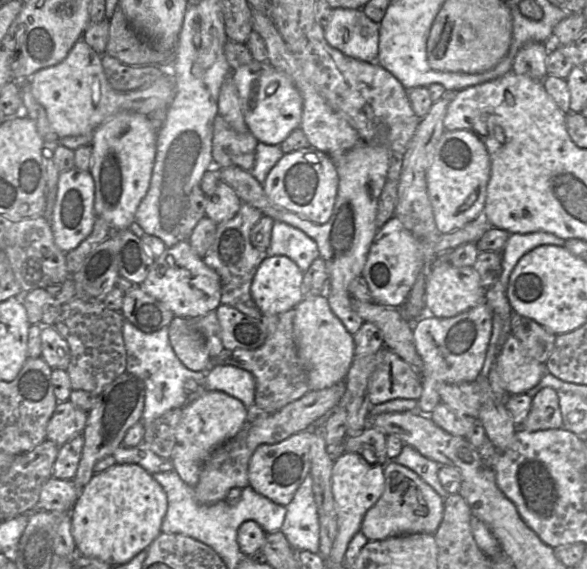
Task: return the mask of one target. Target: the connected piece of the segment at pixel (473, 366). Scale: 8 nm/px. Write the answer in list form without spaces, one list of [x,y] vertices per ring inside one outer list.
[[[486,301],[451,318],[423,315],[413,323],[413,336],[423,361],[420,373],[423,391],[418,400],[420,413],[430,416],[442,402],[438,388],[441,383],[475,382],[484,365],[491,339],[494,312]]]

